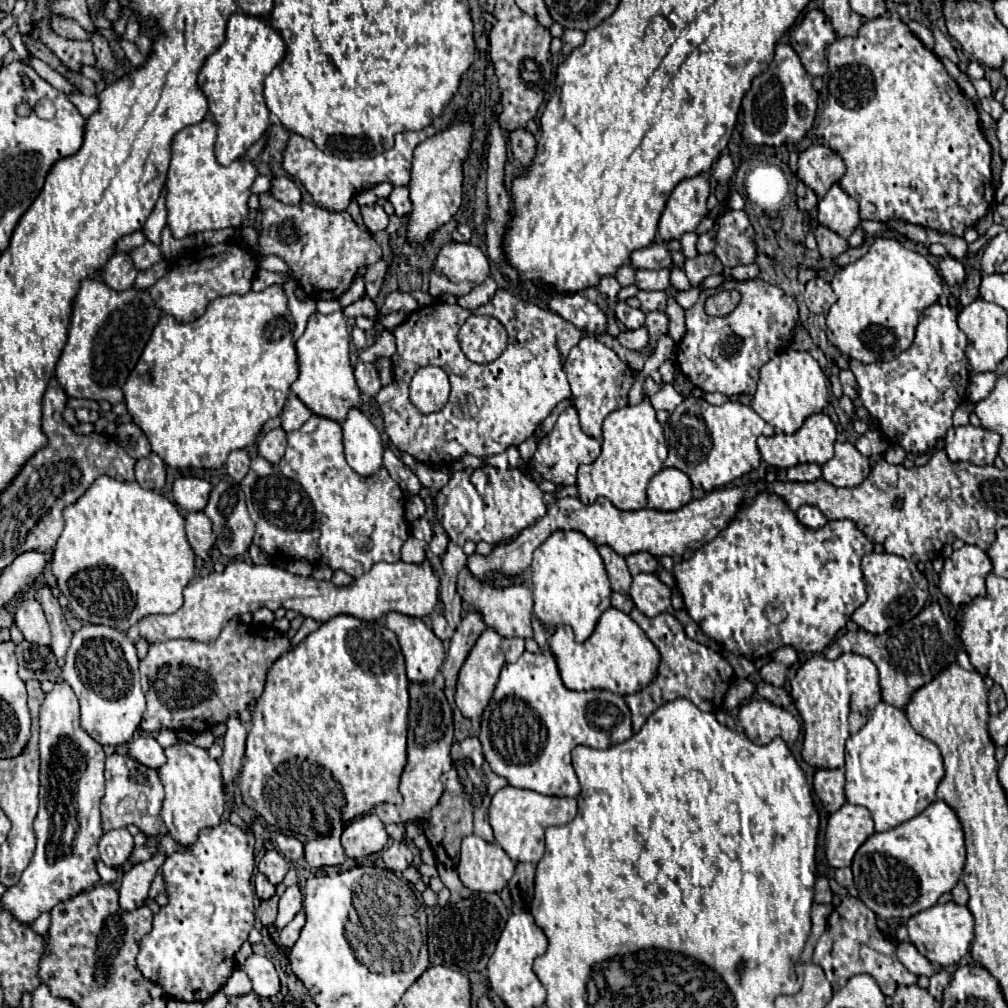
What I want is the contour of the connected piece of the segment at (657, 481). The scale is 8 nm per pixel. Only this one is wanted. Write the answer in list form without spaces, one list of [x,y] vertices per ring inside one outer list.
[[[662,469],[648,485],[648,507],[676,511],[692,501],[692,483],[680,469]]]

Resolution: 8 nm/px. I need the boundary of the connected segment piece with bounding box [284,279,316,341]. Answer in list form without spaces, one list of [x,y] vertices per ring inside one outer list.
[[[288,279],[284,283],[284,291],[288,293],[288,309],[290,309],[290,313],[294,317],[294,323],[296,323],[296,329],[294,329],[294,341],[296,341],[304,333],[306,321],[316,311],[316,305],[314,303],[302,303],[302,301],[298,301],[294,297],[294,283],[292,283],[292,279]]]

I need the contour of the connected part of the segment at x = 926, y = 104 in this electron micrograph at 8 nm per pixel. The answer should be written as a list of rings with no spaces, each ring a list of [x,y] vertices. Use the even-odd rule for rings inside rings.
[[[888,15],[866,21],[856,39],[836,39],[828,47],[828,69],[834,69],[834,73],[830,73],[830,79],[828,73],[824,77],[826,97],[816,137],[842,157],[846,173],[840,179],[840,187],[858,201],[860,217],[874,221],[896,219],[956,237],[962,237],[968,227],[974,227],[994,201],[990,143],[982,133],[974,103],[964,97],[942,61],[898,15]],[[870,79],[872,91],[864,93],[864,81]]]

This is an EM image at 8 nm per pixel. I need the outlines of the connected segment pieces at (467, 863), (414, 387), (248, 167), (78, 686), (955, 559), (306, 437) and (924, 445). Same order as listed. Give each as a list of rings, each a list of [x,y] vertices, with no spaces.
[[[468,835],[462,841],[456,871],[470,891],[500,893],[514,873],[514,863],[500,845]]]
[[[422,367],[410,385],[410,399],[422,413],[440,411],[450,393],[448,375],[440,367]]]
[[[204,119],[196,125],[184,127],[174,137],[172,163],[166,179],[166,207],[168,225],[176,239],[210,229],[240,227],[250,213],[248,197],[252,195],[252,183],[258,177],[258,169],[246,159],[236,159],[226,167],[220,165],[214,155],[216,129],[214,121]]]
[[[84,625],[80,631],[76,631],[72,637],[70,653],[66,655],[66,665],[62,669],[56,665],[56,657],[48,647],[38,647],[24,641],[24,667],[20,677],[24,681],[44,681],[44,677],[48,681],[66,681],[80,699],[82,729],[100,745],[128,743],[144,715],[146,701],[140,689],[136,647],[126,635],[112,627]]]
[[[964,545],[962,549],[954,551],[944,561],[944,567],[940,573],[940,591],[950,599],[952,605],[968,605],[968,603],[972,603],[972,599],[986,595],[984,581],[990,571],[992,571],[992,563],[990,563],[990,557],[986,555],[986,551],[982,551],[976,545]]]
[[[312,415],[298,431],[288,433],[288,449],[278,463],[270,463],[264,457],[252,459],[250,471],[240,485],[246,495],[250,519],[256,525],[252,543],[270,557],[282,555],[312,565],[328,565],[334,571],[342,569],[352,577],[360,577],[378,561],[400,561],[400,549],[410,537],[410,527],[404,519],[406,493],[384,467],[372,477],[356,475],[344,459],[340,425],[320,415]]]
[[[934,303],[924,309],[916,327],[912,347],[896,359],[884,363],[862,365],[850,361],[850,371],[858,381],[858,397],[854,405],[862,405],[878,421],[882,435],[892,445],[902,445],[906,453],[928,453],[952,427],[952,413],[966,399],[968,339],[956,323],[958,311],[948,305]]]

